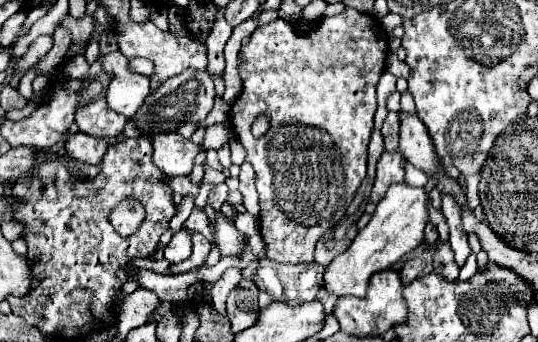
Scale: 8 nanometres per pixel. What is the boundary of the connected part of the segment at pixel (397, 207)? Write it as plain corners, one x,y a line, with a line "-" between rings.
405,183
391,185
389,191
385,193
385,197
377,203
373,219
365,225
365,229
361,229
357,233
351,247
345,253
337,255
325,267
323,287
337,297
353,295
353,297
363,299
367,293
369,277
373,273
393,267
403,255
407,255
409,251
413,251
421,245
423,231
427,225
425,203
427,203
427,195
423,189
415,189

